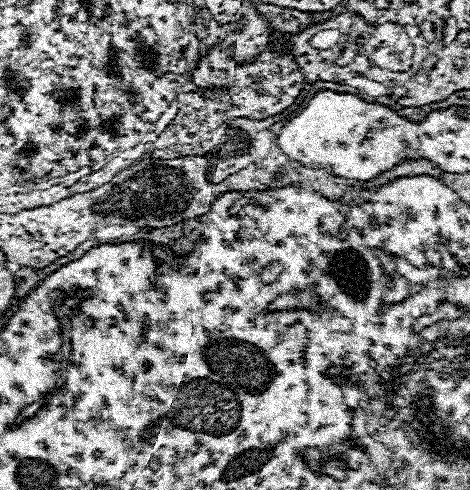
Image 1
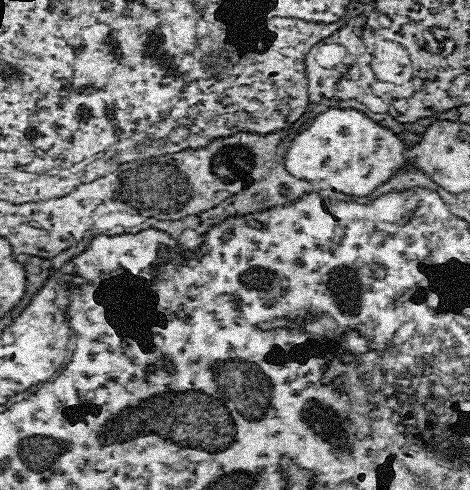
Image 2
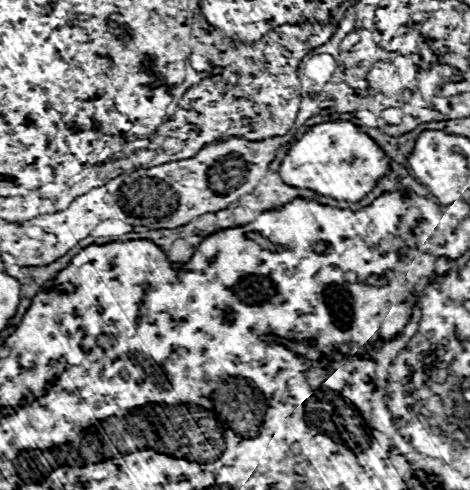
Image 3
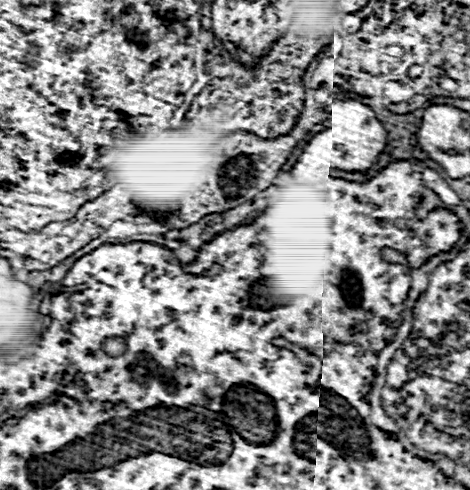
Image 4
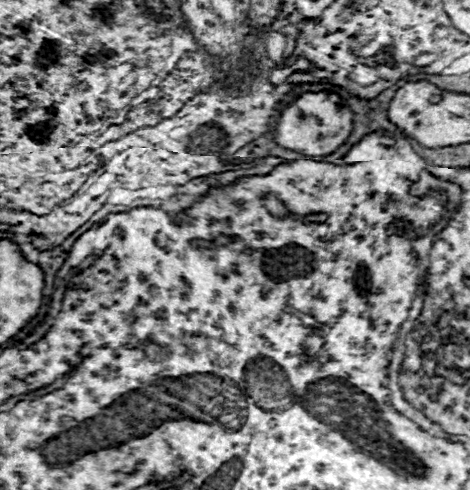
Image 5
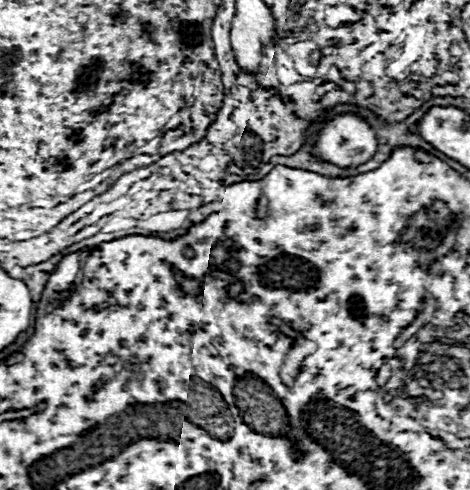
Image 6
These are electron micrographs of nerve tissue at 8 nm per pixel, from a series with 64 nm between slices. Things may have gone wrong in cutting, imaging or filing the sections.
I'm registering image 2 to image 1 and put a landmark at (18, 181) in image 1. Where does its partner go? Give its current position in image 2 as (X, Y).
(23, 164)

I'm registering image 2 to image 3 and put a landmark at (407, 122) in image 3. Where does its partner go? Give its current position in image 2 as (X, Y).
(415, 111)

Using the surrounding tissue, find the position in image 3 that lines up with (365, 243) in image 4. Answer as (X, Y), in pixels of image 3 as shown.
(357, 267)

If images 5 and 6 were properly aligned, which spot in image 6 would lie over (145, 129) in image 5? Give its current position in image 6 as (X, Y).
(177, 156)

